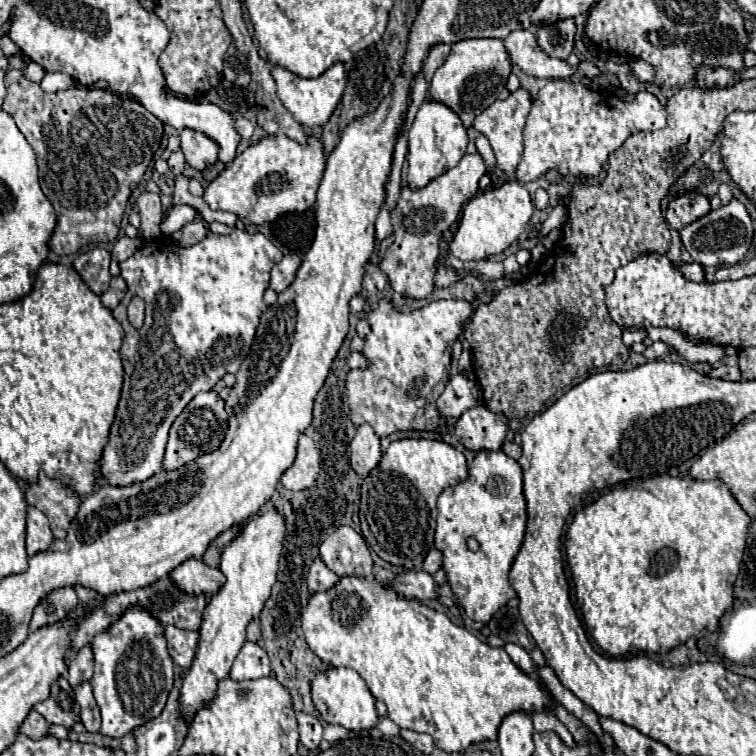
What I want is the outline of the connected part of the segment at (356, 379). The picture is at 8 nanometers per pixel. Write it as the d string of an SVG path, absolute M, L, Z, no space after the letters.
M380 299L372 313L366 313L372 333L364 337L364 355L370 367L346 375L346 397L354 427L370 423L380 437L398 431L448 433L452 423L436 407L450 379L452 345L462 335L472 315L468 301L432 301L418 311L398 311L392 301Z

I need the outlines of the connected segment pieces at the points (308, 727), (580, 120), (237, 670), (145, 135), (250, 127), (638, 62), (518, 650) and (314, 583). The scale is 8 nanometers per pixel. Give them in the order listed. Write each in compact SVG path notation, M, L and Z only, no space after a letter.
M296 713L296 717L298 717L298 729L300 729L300 743L310 751L318 751L322 741L320 721L308 713Z
M548 81L532 103L532 111L523 129L522 157L516 169L520 181L530 183L544 175L548 169L556 169L562 175L596 177L608 159L630 135L638 131L654 131L666 125L666 111L658 99L642 91L634 101L614 101L600 93L586 89L574 81Z
M244 643L244 647L240 649L238 657L234 659L230 677L234 681L248 681L248 679L260 679L270 675L270 661L268 655L264 653L264 649L260 649L254 643Z
M10 69L6 73L6 89L8 95L2 103L2 111L12 115L18 129L32 145L38 157L42 191L58 213L58 225L48 243L50 249L58 255L72 255L88 243L114 241L120 231L120 221L128 197L132 189L142 181L146 167L160 145L164 131L160 119L156 119L150 111L146 111L140 103L136 103L130 97L124 97L124 111L122 111L122 97L104 89L70 87L66 91L46 93L40 89L40 83L30 81L22 69Z
M244 117L236 119L235 128L242 139L250 139L254 132L254 125Z
M632 59L630 61L630 73L640 81L640 83L652 83L654 81L654 67L644 61L644 59Z
M508 643L508 645L504 645L504 649L506 649L506 653L510 655L510 659L512 659L526 675L532 675L532 673L534 673L534 663L532 663L530 655L528 655L522 647L516 647L514 643Z
M316 557L312 561L312 565L308 569L308 577L306 577L306 583L308 583L310 593L328 591L330 587L334 587L336 581L338 581L338 575L334 571L330 571L320 557Z

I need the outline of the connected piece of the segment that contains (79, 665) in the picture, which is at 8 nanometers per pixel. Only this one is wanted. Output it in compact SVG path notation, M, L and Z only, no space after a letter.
M82 647L70 661L68 665L68 683L72 685L72 689L78 689L82 683L88 683L92 679L92 649Z

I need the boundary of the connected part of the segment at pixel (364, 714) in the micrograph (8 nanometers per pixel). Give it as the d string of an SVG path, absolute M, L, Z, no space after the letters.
M338 667L316 675L316 679L312 681L312 701L326 723L342 725L348 731L370 731L380 721L374 709L374 697L368 691L364 679L354 669Z

